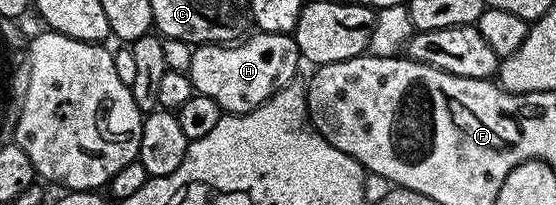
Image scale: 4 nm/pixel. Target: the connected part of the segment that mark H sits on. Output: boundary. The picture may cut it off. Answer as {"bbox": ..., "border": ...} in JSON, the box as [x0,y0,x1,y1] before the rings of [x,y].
{"bbox":[188,31,300,115],"border":[[[258,31],[233,45],[197,44],[188,74],[197,94],[212,97],[212,101],[216,101],[223,112],[243,115],[269,103],[278,91],[295,82],[297,75],[294,74],[298,71],[298,63],[300,64],[300,56],[293,34]]]}

